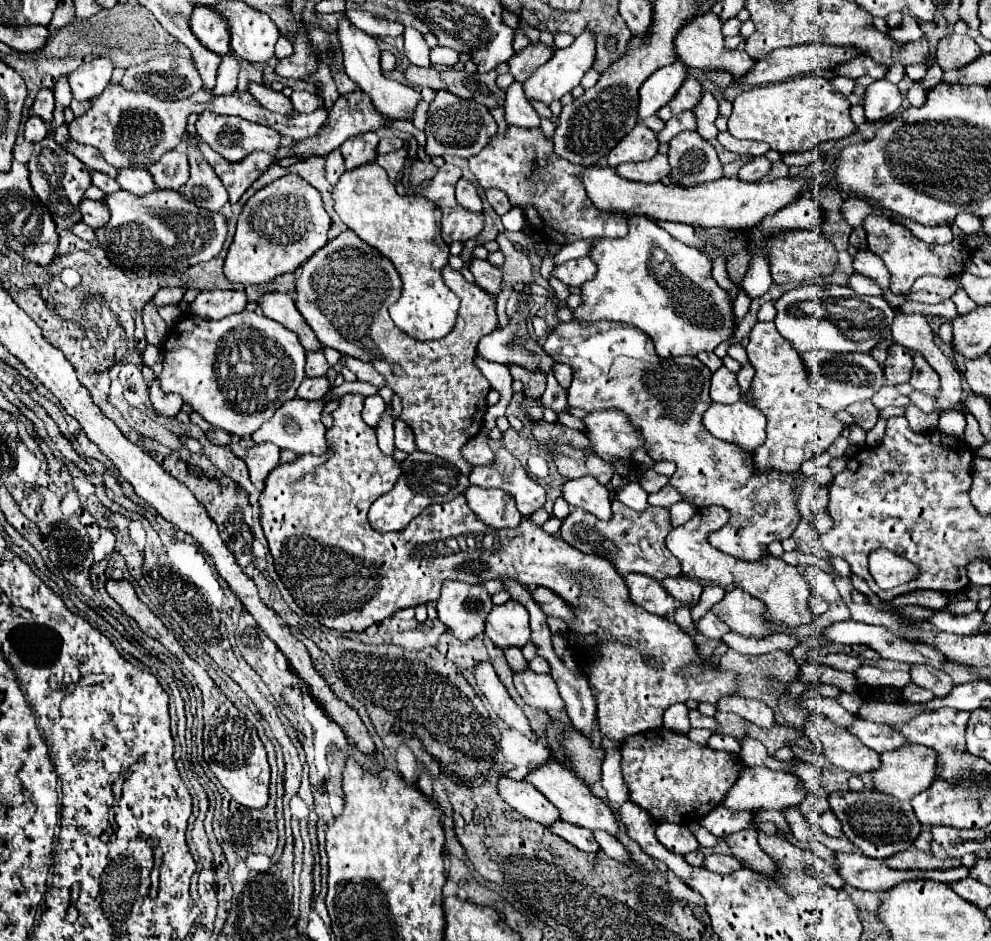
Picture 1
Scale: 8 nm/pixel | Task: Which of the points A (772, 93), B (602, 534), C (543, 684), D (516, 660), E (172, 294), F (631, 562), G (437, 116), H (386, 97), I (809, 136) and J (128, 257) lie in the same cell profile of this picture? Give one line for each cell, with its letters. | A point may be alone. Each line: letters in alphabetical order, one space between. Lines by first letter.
A I
B F
C
D
E
G
H
J

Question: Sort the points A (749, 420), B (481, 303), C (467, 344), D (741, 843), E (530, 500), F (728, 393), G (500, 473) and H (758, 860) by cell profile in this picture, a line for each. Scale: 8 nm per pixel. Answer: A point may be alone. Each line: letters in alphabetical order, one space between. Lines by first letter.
A
B C
D H
E G
F

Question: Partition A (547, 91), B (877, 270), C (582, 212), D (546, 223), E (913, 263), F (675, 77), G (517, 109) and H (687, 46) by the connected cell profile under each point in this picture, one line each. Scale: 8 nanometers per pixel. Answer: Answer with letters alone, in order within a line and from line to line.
A
B
C D
E
F
G
H

